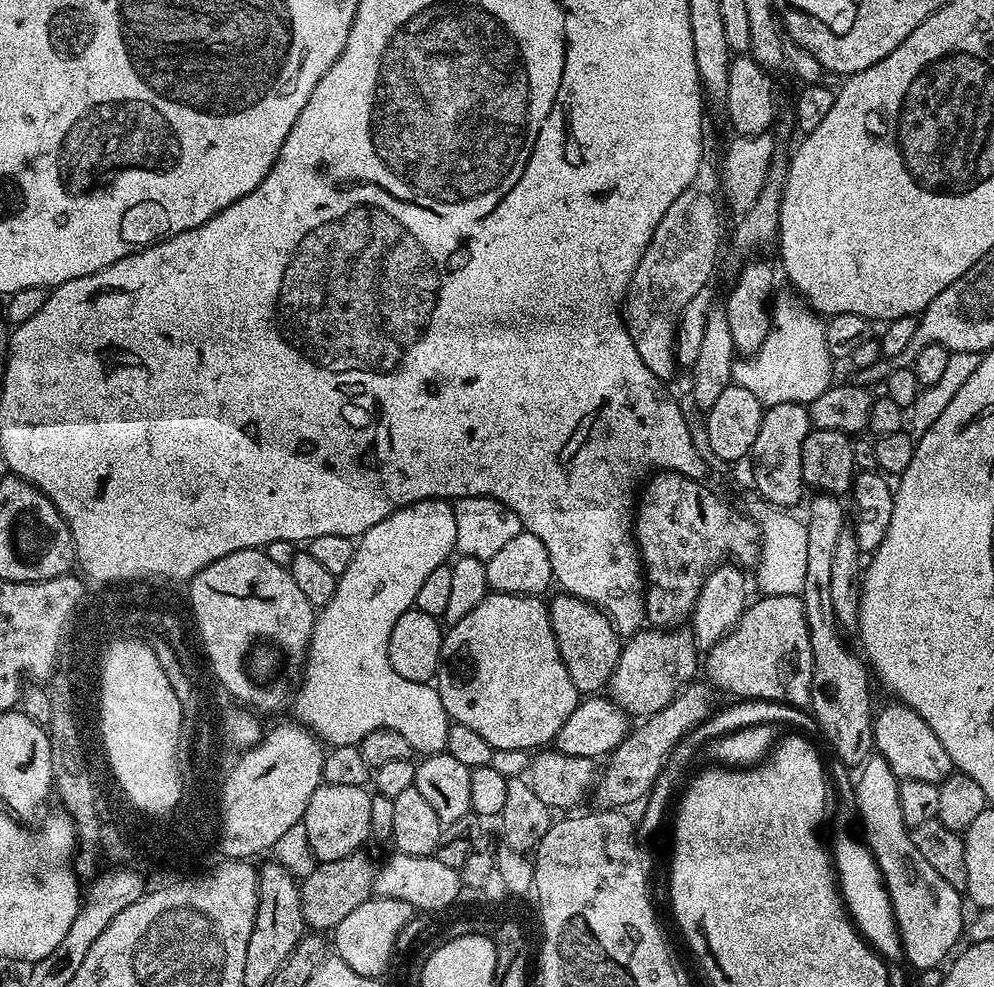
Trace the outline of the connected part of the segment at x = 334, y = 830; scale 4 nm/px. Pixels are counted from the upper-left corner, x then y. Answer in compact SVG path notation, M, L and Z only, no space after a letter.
M321 783L320 787L310 794L310 802L306 805L303 823L306 834L310 834L310 846L314 850L317 861L346 858L346 854L361 851L364 843L369 843L370 830L370 802L372 796L367 787L358 786L330 786Z

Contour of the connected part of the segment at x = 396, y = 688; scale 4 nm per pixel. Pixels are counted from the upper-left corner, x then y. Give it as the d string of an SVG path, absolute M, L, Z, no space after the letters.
M419 500L410 506L398 509L394 514L382 518L378 526L370 526L363 536L355 541L354 558L350 566L336 582L336 593L325 608L319 609L316 625L312 627L312 637L308 640L306 657L307 671L312 671L312 680L303 681L304 689L299 689L294 700L299 723L313 736L319 736L325 745L359 745L360 740L379 728L398 730L406 742L410 742L413 753L431 754L446 749L446 734L450 723L446 706L431 683L410 682L390 666L388 643L394 622L418 598L422 582L438 566L448 564L456 552L458 526L454 526L454 510L447 500Z

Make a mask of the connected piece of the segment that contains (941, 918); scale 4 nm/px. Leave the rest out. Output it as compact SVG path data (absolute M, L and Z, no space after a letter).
M872 754L863 763L860 773L862 773L860 781L857 779L854 784L856 811L860 817L864 842L876 860L878 870L884 879L884 892L890 898L892 909L896 915L896 928L900 932L900 941L904 947L903 959L909 960L916 970L939 968L949 959L948 951L959 942L960 936L962 940L962 933L966 928L965 901L958 889L950 886L950 882L946 882L946 878L941 878L932 869L930 862L926 862L922 858L922 854L918 854L910 835L909 826L902 818L902 806L898 802L900 785L890 770L890 766L880 755Z

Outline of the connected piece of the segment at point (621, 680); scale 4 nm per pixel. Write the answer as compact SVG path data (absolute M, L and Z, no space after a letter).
M645 627L623 641L620 657L606 685L607 695L633 717L650 717L670 703L676 693L695 677L692 675L698 672L696 655L698 649L691 631Z

